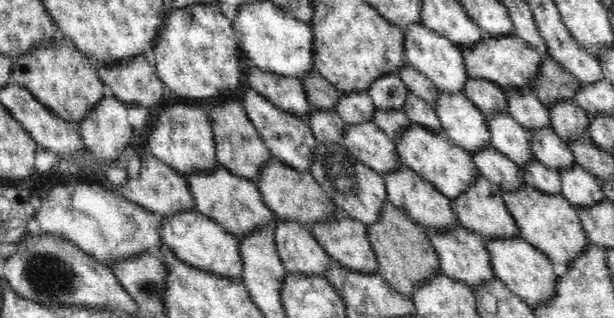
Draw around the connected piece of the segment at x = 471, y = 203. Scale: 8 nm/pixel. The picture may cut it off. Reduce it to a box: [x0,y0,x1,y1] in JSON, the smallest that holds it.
[451,174,520,238]

